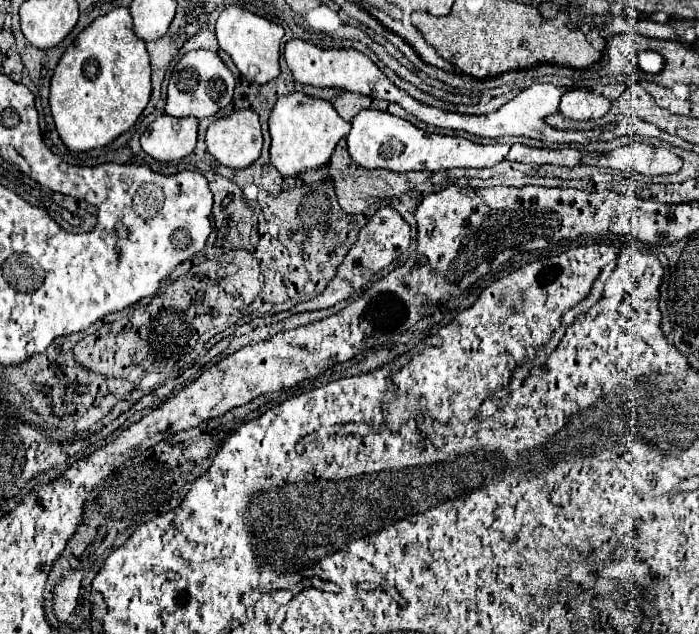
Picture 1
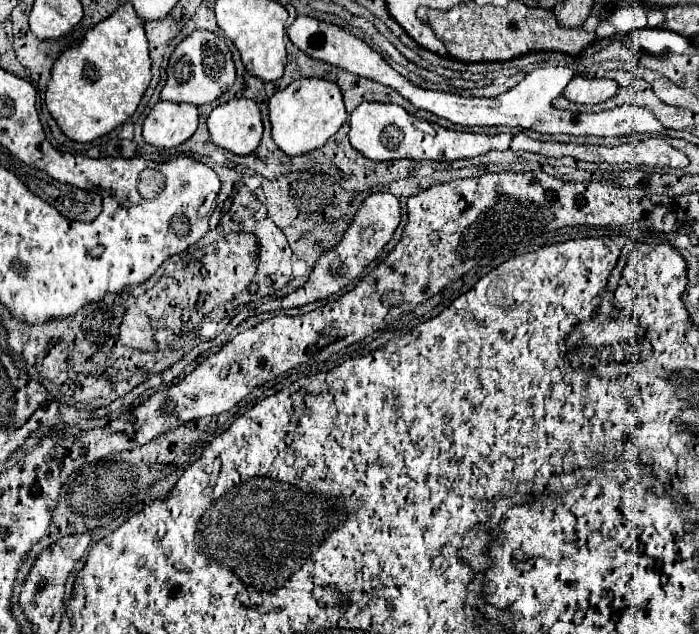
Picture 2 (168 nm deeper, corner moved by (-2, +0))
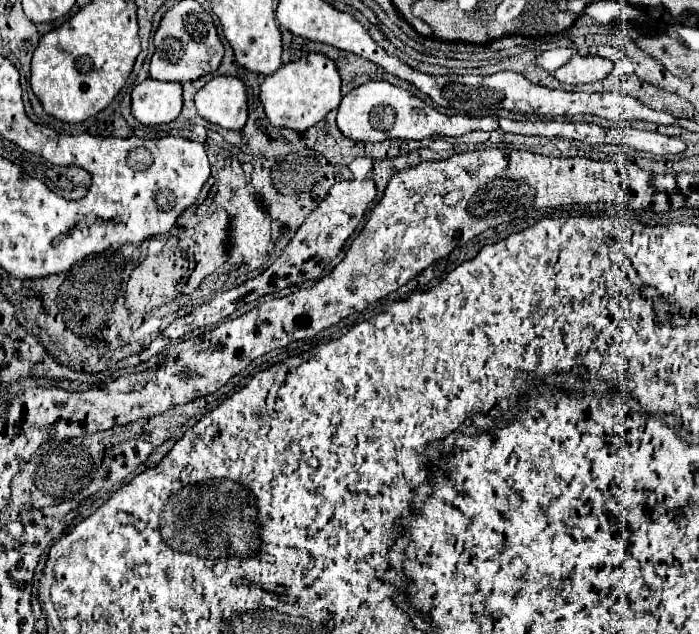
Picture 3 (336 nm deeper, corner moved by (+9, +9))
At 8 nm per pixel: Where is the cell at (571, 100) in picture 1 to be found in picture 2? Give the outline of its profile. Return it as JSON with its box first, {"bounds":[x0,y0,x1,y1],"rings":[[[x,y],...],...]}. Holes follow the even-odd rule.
{"bounds":[563,77,617,105],"rings":[[[573,77],[563,91],[563,97],[579,105],[599,105],[615,97],[615,93],[617,93],[617,83],[611,79]]]}

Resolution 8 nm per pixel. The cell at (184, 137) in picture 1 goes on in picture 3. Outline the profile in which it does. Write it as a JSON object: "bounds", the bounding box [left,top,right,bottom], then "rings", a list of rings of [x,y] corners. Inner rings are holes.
{"bounds":[132,78,182,124],"rings":[[[146,78],[132,90],[132,114],[138,122],[168,124],[182,110],[182,84]]]}

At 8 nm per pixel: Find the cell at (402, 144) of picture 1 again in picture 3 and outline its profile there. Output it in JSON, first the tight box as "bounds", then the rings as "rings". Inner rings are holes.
{"bounds":[336,80,498,142],"rings":[[[384,80],[366,82],[346,96],[338,106],[336,124],[342,134],[354,140],[366,142],[382,142],[388,138],[404,138],[404,140],[422,140],[430,136],[462,136],[472,130],[498,130],[498,120],[494,116],[472,118],[472,116],[446,116],[434,110],[432,106],[418,100],[408,90],[394,86]]]}

